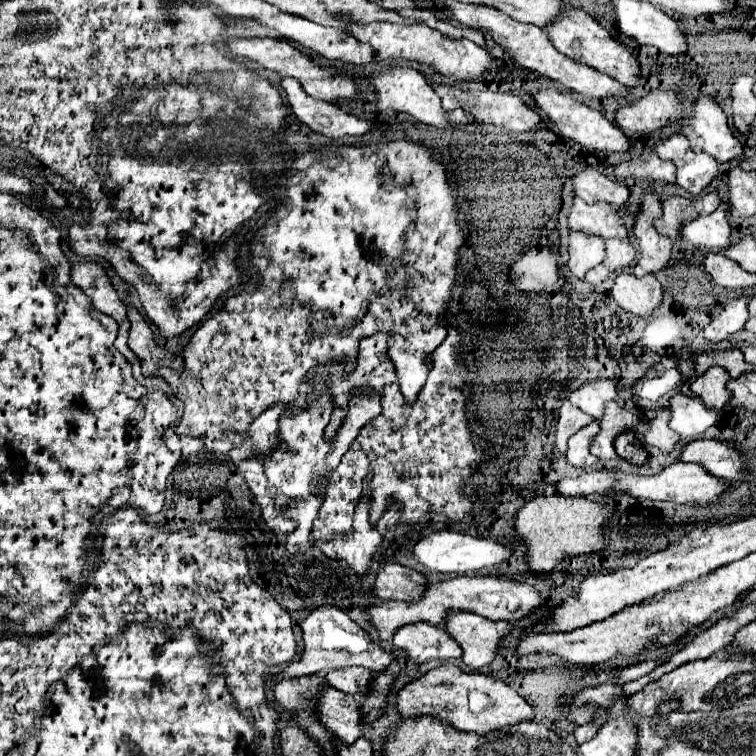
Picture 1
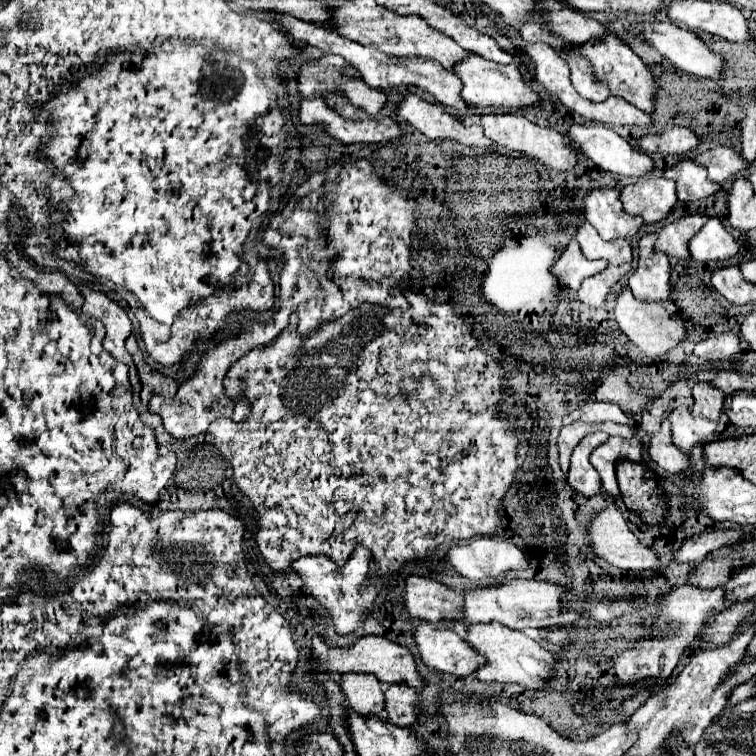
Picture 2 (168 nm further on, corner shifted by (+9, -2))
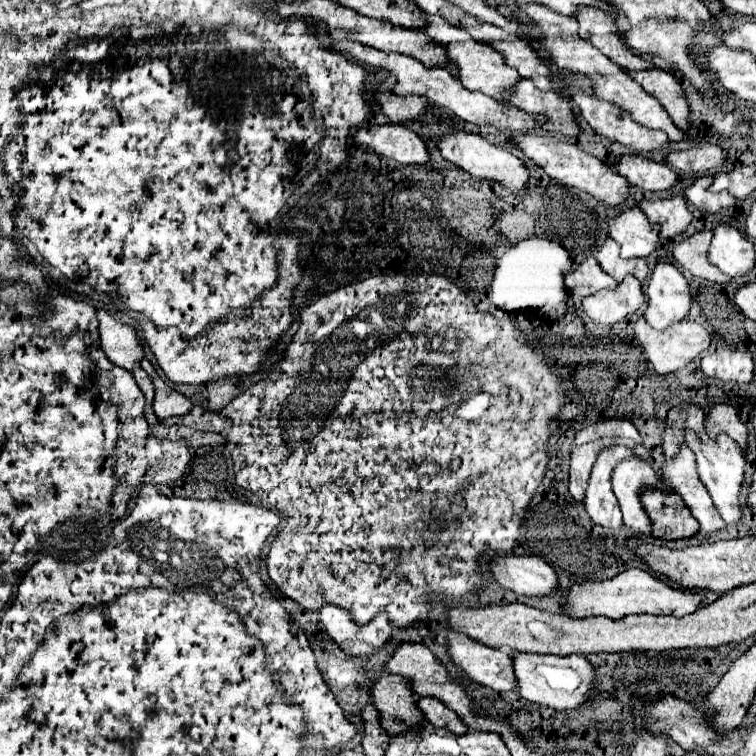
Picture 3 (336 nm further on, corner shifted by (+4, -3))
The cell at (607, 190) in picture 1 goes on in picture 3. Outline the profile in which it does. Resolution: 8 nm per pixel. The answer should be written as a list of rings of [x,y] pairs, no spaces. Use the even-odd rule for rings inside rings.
[[[634,205],[622,209],[618,215],[608,221],[608,237],[620,243],[620,255],[628,257],[648,257],[658,243],[658,231],[654,223]]]

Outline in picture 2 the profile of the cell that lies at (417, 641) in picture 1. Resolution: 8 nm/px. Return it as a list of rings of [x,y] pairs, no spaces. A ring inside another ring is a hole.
[[[421,624],[415,632],[415,640],[421,652],[421,660],[457,678],[465,678],[481,668],[487,660],[469,642],[465,642],[455,630],[445,626]]]

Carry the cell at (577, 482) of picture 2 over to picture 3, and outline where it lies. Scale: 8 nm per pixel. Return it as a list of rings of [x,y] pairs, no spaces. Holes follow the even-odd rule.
[[[616,445],[606,447],[604,451],[600,451],[600,455],[596,455],[596,463],[592,465],[592,475],[584,493],[586,511],[594,519],[594,523],[610,529],[618,529],[622,525],[622,513],[610,485],[610,473],[618,461],[630,457],[632,453],[634,451],[630,451],[628,447]]]

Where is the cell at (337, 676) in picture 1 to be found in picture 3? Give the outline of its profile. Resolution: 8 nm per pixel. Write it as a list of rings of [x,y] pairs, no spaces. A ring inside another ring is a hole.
[[[382,675],[370,685],[370,697],[380,713],[380,727],[390,735],[406,733],[410,727],[418,727],[422,713],[412,699],[408,681],[400,675]]]

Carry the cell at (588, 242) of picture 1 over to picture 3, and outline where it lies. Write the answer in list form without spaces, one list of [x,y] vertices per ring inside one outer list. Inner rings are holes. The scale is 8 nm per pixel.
[[[586,257],[574,271],[564,275],[566,287],[570,293],[578,297],[588,297],[594,295],[600,289],[614,289],[618,283],[612,279],[598,263],[594,257]]]

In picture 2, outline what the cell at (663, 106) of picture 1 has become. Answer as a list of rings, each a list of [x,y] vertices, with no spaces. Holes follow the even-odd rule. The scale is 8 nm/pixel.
[[[673,126],[669,132],[663,134],[651,134],[643,136],[639,140],[639,146],[643,152],[651,154],[663,154],[663,156],[685,156],[687,152],[695,150],[699,144],[699,136],[687,128]]]

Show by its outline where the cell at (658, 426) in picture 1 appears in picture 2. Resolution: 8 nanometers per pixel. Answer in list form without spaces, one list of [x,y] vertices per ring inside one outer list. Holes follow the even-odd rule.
[[[667,420],[661,424],[659,434],[655,434],[651,438],[649,456],[659,468],[667,470],[669,474],[677,474],[677,476],[689,476],[691,474],[689,460],[683,458],[683,452],[671,440],[671,426]]]

